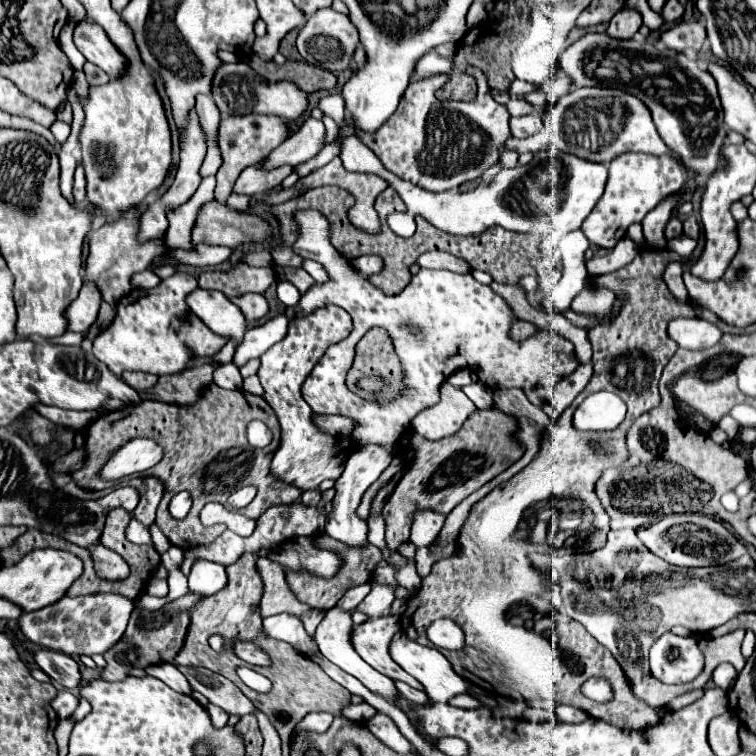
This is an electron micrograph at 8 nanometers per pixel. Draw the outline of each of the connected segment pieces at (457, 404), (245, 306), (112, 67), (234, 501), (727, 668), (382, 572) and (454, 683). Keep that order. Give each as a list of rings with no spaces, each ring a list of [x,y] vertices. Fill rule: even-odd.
[[[445,381],[440,388],[440,402],[412,420],[412,428],[428,438],[444,438],[456,434],[460,420],[466,420],[468,396]]]
[[[248,292],[248,294],[242,294],[242,296],[230,298],[230,302],[236,304],[242,310],[242,314],[246,318],[246,324],[264,320],[268,316],[268,312],[270,312],[270,306],[268,306],[268,300],[264,298],[264,294]]]
[[[88,18],[80,20],[74,28],[74,44],[88,62],[100,66],[110,78],[120,76],[124,70],[124,56],[116,52],[116,46],[108,40],[96,22]]]
[[[244,486],[244,488],[236,490],[236,492],[230,496],[228,504],[230,504],[232,508],[244,508],[244,506],[248,506],[248,504],[254,500],[254,496],[256,496],[256,488]]]
[[[728,662],[720,664],[720,666],[714,670],[712,680],[714,680],[714,684],[716,684],[716,686],[720,686],[720,688],[728,690],[728,688],[734,684],[734,680],[736,680],[736,670],[734,670],[734,666],[732,666],[732,664],[728,664]]]
[[[378,566],[374,571],[372,579],[375,583],[396,587],[398,584],[395,573],[396,568],[394,566]]]
[[[398,632],[390,644],[390,654],[396,654],[396,662],[418,681],[424,684],[424,692],[428,696],[428,702],[424,706],[434,706],[438,704],[439,697],[449,697],[449,700],[458,695],[466,693],[471,686],[470,682],[458,676],[456,672],[450,670],[450,662],[436,650],[436,648],[424,648],[420,644],[410,642],[402,632]]]

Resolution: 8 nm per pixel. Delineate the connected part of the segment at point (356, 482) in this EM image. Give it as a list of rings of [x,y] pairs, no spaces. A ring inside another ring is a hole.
[[[360,446],[356,450],[350,452],[348,460],[344,462],[344,470],[340,474],[340,478],[334,482],[334,490],[336,490],[336,496],[332,500],[332,512],[328,514],[328,522],[326,522],[326,532],[348,544],[348,546],[364,546],[368,540],[366,540],[366,532],[368,532],[368,526],[366,522],[356,514],[358,506],[360,506],[360,500],[364,496],[364,492],[380,478],[380,474],[390,466],[392,462],[392,454],[388,450],[384,450],[382,446]]]

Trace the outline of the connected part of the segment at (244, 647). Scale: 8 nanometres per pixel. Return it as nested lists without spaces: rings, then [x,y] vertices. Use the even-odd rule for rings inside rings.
[[[236,642],[234,644],[234,650],[236,654],[246,660],[248,664],[256,664],[256,666],[262,666],[262,662],[270,662],[268,656],[256,646],[256,644],[250,644],[250,642]]]

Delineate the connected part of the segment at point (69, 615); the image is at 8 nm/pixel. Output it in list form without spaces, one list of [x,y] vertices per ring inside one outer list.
[[[88,594],[76,598],[64,596],[56,604],[50,604],[48,608],[36,612],[22,612],[18,624],[24,636],[38,646],[64,652],[68,656],[74,654],[92,656],[106,652],[108,648],[112,648],[112,644],[120,640],[132,610],[134,610],[134,602],[118,594]]]

